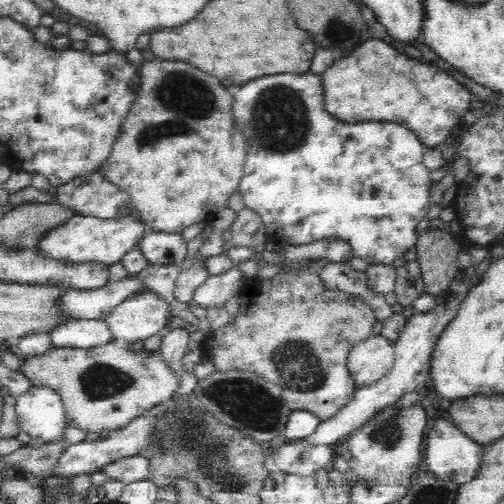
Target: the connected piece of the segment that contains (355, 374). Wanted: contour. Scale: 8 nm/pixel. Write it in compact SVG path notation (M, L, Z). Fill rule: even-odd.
M384 335L369 336L355 344L347 354L347 370L356 389L373 384L393 368L393 341Z

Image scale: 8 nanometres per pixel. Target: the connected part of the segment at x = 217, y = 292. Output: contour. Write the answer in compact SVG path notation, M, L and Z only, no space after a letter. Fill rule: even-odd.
M233 265L230 270L209 276L205 282L197 286L192 300L194 299L194 302L204 309L224 307L226 300L241 295L240 278L242 278L242 270L237 265Z

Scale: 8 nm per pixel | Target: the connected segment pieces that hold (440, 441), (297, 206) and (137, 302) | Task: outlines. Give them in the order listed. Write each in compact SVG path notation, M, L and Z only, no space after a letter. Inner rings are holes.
M436 420L428 434L428 446L426 446L425 460L428 470L437 477L457 485L466 484L474 480L480 468L481 460L486 453L486 446L475 444L466 439L458 429L452 425L451 420Z
M306 72L306 74L302 74L302 76L296 76L296 74L278 74L278 76L262 76L262 78L258 78L258 80L250 80L250 82L246 82L238 92L236 92L236 96L234 96L234 108L232 108L234 112L234 120L236 128L238 128L238 132L246 139L246 160L244 161L244 172L243 176L239 182L238 194L242 198L245 204L245 208L254 212L256 216L262 221L262 226L267 228L267 234L271 237L275 234L276 238L280 238L287 242L288 245L291 246L304 246L304 244L310 244L311 242L324 240L327 238L338 238L340 240L346 241L350 247L352 247L353 256L360 258L368 258L368 256L374 256L374 254L370 254L370 244L378 244L378 264L390 265L392 262L402 257L409 249L414 248L415 244L418 240L418 224L427 217L428 210L430 209L432 202L430 200L430 188L433 185L430 180L430 173L426 170L426 167L423 163L424 151L427 149L422 141L418 139L418 137L405 126L401 124L394 124L390 121L360 121L358 124L348 124L348 122L342 122L342 120L338 120L338 118L334 117L332 113L326 110L324 104L324 89L322 86L322 79L320 75L312 74L312 72Z
M144 292L116 306L103 321L109 328L111 341L128 347L163 333L169 318L168 303L153 292Z

